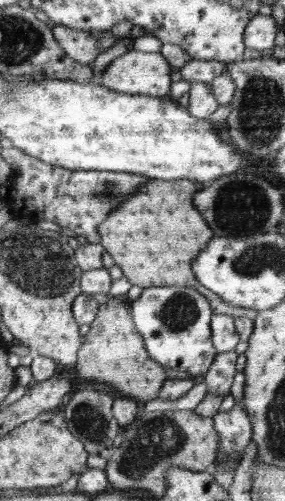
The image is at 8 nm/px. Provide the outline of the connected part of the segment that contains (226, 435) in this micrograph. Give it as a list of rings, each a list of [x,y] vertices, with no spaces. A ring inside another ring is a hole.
[[[237,372],[231,384],[230,394],[234,396],[235,404],[231,410],[219,412],[214,416],[215,430],[219,434],[219,449],[214,464],[221,464],[223,468],[235,470],[239,458],[245,452],[245,446],[252,440],[251,420],[245,412],[245,376],[244,372]]]

